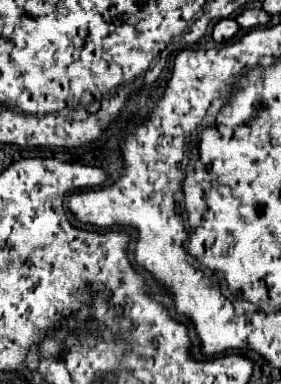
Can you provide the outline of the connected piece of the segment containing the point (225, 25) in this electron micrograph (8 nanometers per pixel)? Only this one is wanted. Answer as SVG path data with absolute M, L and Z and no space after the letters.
M222 19L222 21L218 21L216 27L214 27L214 41L216 41L216 43L226 43L226 41L230 41L236 33L238 33L238 23L234 23L234 19Z

